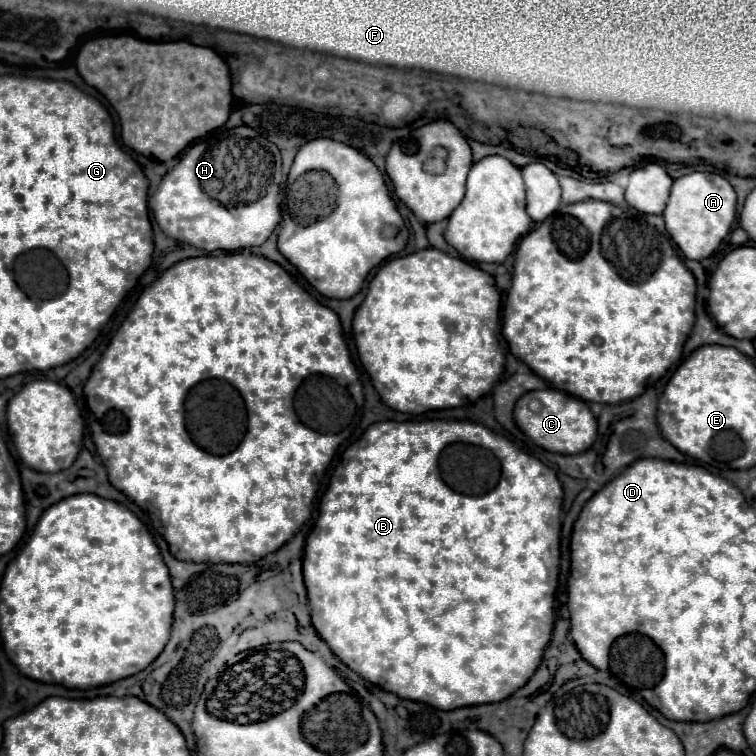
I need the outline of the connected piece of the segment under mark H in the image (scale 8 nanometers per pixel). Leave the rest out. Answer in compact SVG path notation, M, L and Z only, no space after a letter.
M244 125L236 129L218 129L208 139L188 147L188 157L180 157L178 165L164 175L158 191L148 199L148 207L154 213L158 227L168 237L180 243L188 243L204 251L216 249L238 251L244 247L262 245L276 229L280 221L280 205L278 205L280 175L282 175L280 151L272 141L268 141L266 137Z

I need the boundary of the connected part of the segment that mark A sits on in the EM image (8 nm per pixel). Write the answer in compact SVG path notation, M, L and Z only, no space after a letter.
M696 171L674 181L662 217L666 221L666 231L686 255L686 259L700 261L710 257L720 241L730 233L736 217L736 193L732 185L718 173Z

